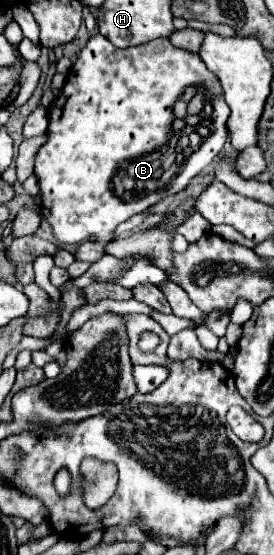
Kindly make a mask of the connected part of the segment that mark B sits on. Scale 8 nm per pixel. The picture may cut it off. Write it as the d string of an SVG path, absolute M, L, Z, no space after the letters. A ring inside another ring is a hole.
M94 34L90 36L88 44L80 50L76 62L72 64L70 68L70 74L68 74L68 80L62 88L62 94L52 102L52 106L48 108L48 130L46 130L46 142L38 148L36 152L36 162L34 162L34 176L38 178L38 186L40 186L40 194L42 194L42 202L40 202L40 212L42 216L52 224L52 230L58 234L58 242L60 244L79 244L76 252L75 259L86 261L89 263L97 262L104 254L105 246L111 241L111 237L116 230L116 226L124 220L128 220L130 216L146 210L148 206L152 204L158 204L162 198L166 196L174 196L178 194L180 190L184 190L188 186L188 182L200 174L206 166L212 164L214 158L218 158L218 154L222 152L224 148L224 142L228 138L228 128L226 128L226 120L230 116L230 108L228 104L224 102L224 92L222 92L222 86L220 86L220 80L206 68L206 64L202 64L202 58L196 54L196 52L186 52L182 48L176 48L168 42L168 38L156 38L156 40L150 40L146 44L140 44L136 46L134 50L122 50L122 48L114 48L114 44L110 44L110 40L106 40L102 34ZM174 100L180 100L182 108L188 106L188 112L200 112L200 126L202 126L202 132L200 132L200 142L198 148L196 146L188 146L188 142L192 142L192 138L188 136L186 138L186 144L180 146L182 150L162 150L170 144L172 136L176 134L174 132ZM90 236L98 238L96 242L86 241Z

